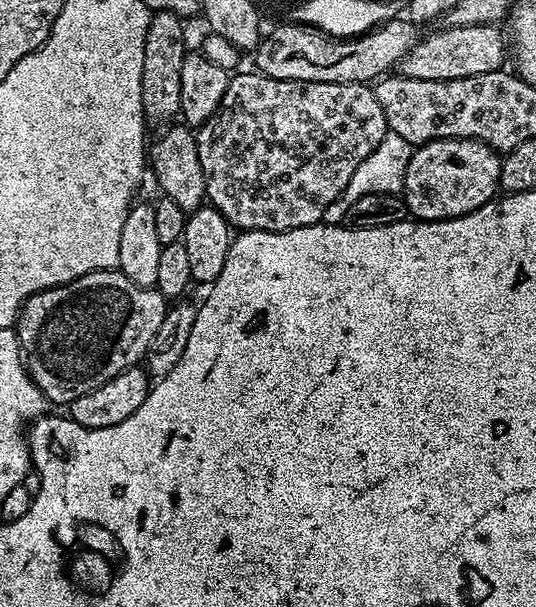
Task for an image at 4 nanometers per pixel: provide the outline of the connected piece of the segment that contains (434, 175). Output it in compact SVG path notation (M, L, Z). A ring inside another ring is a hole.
M431 140L413 151L404 175L404 204L418 220L449 220L490 203L500 186L502 156L480 140Z

